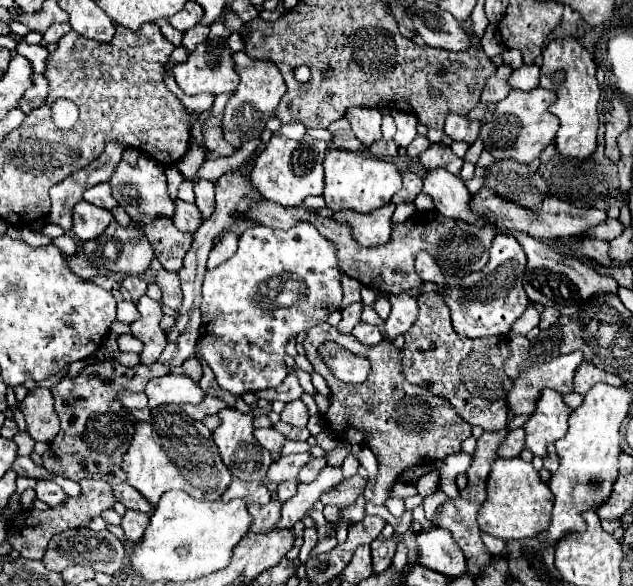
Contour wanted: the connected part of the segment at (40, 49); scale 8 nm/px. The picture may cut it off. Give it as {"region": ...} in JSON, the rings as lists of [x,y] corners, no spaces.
{"region":[[[18,43],[18,53],[26,55],[26,59],[32,63],[36,73],[44,73],[46,67],[46,55],[50,55],[50,51],[44,45],[28,45],[28,43]]]}

